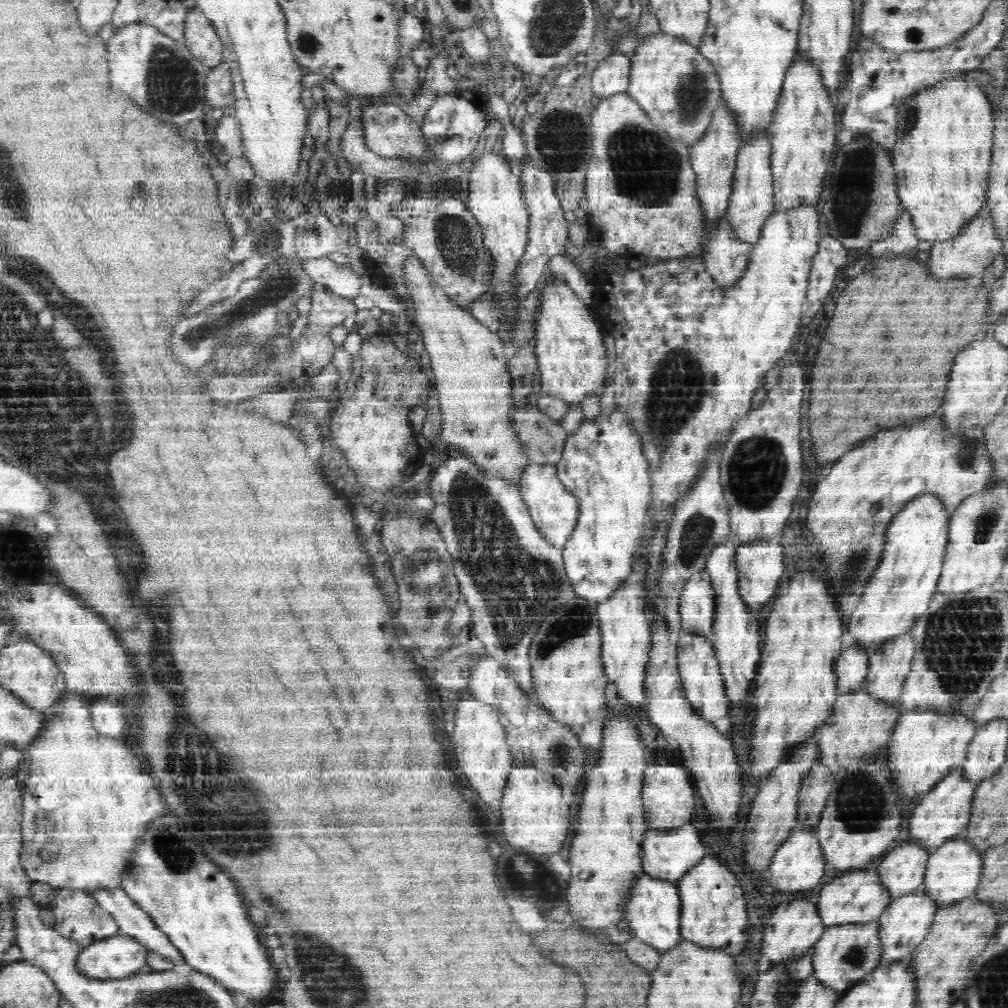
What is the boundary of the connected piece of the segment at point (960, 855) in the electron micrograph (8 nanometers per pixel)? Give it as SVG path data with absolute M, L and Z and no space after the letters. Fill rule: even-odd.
M965 832L941 841L940 846L932 849L923 886L927 887L927 892L935 897L939 908L953 904L954 901L975 892L983 875L984 855L985 851L978 845L972 844Z

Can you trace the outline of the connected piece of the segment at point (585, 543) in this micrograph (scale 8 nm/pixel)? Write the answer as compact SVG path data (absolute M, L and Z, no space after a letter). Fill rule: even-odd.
M620 411L612 413L609 417L599 416L594 420L585 419L584 421L579 430L567 438L561 459L557 462L559 479L567 485L568 489L571 489L571 491L579 497L581 506L579 523L576 525L571 538L568 539L568 542L564 546L563 559L567 565L568 579L572 581L577 596L596 603L606 603L608 600L614 598L620 590L623 590L624 586L628 585L632 575L635 574L635 568L638 566L639 560L642 559L641 554L645 542L645 533L647 532L647 520L649 516L648 508L651 501L651 482L648 474L648 461L646 461L644 453L641 451L640 439L636 438L637 435L633 432L633 429L627 426L624 415L620 414Z

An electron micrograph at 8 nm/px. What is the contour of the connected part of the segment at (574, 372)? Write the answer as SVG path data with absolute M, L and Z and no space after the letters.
M554 275L548 277L551 287L547 290L535 336L540 389L550 398L562 400L574 408L596 394L602 396L610 381L608 372L612 365L608 363L606 346L595 316L569 287L560 287L559 279Z

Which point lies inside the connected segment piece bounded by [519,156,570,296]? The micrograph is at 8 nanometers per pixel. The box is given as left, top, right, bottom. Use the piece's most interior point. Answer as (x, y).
(548, 230)

